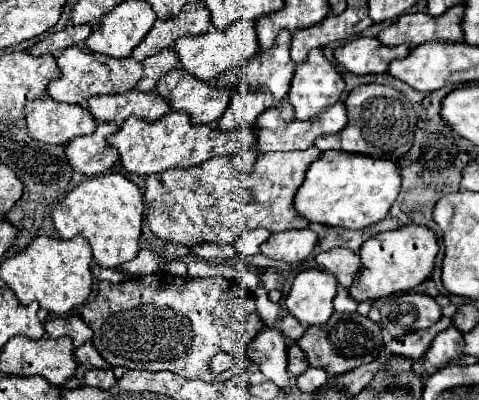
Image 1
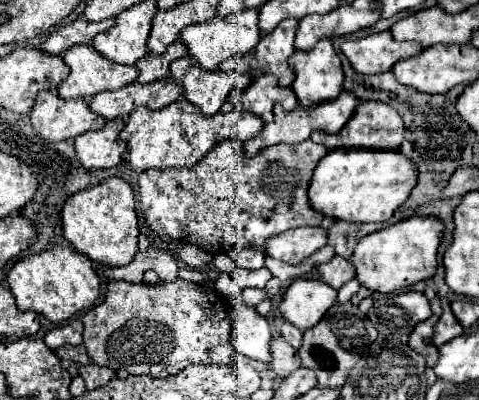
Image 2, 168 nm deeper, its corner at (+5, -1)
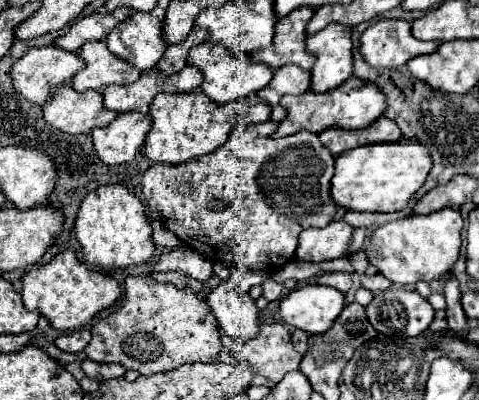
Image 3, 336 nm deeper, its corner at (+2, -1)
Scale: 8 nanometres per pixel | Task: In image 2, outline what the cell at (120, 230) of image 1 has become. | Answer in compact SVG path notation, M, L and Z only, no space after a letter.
M106 178L96 186L84 188L66 200L62 208L64 238L90 260L108 268L126 266L138 252L138 218L134 212L134 192L122 178Z

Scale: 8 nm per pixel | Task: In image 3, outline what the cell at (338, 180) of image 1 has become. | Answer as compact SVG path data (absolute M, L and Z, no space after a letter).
M401 138L391 144L371 144L347 150L335 158L331 196L337 206L357 212L399 212L411 196L425 184L433 162L429 150L419 140Z

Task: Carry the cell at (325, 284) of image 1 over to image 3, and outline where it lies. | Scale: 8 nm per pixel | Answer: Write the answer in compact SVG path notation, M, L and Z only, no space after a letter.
M307 284L281 300L281 318L285 324L307 334L323 334L335 324L343 306L345 296L339 290Z

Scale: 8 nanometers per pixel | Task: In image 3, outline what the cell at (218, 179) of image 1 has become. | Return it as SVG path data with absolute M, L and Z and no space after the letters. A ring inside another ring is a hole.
M271 120L265 122L265 124L235 124L235 126L231 128L231 132L229 132L227 142L225 142L223 146L219 146L215 152L211 152L211 154L205 154L205 156L201 156L201 158L195 158L195 160L191 160L191 162L183 162L183 164L177 164L177 166L171 166L171 164L153 164L153 166L145 172L145 176L143 176L143 194L145 194L147 202L149 202L149 206L151 206L153 210L157 210L157 212L163 216L165 226L167 226L185 246L189 246L191 250L199 252L201 256L205 256L205 258L211 260L211 262L221 262L221 264L225 264L225 266L235 266L235 264L239 264L239 266L243 266L243 268L247 268L247 270L253 270L253 272L259 272L259 270L267 272L267 270L269 270L269 274L273 274L275 270L283 268L283 266L295 256L297 242L299 242L299 234L301 234L303 230L307 230L307 228L313 228L313 226L315 226L315 228L327 226L327 224L335 218L335 214L337 214L337 206L333 206L333 198L331 198L331 178L333 178L333 170L335 170L335 168L333 168L335 158L333 158L333 154L321 144L319 136L313 134L313 132L297 132L297 134L287 136L287 138L271 138L275 130L277 130L277 122L271 122ZM217 198L227 202L227 208L221 210L221 212L213 212L213 210L209 210L209 206L207 206L211 200L217 200Z

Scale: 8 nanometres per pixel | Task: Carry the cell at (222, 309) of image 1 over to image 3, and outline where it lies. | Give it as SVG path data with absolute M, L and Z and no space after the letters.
M127 276L125 298L121 308L113 314L97 320L91 328L91 342L85 354L95 362L117 362L127 370L139 370L145 376L175 370L187 362L215 362L221 350L221 340L217 332L217 320L209 312L209 306L199 300L191 288L177 290L173 284L159 284L151 276Z

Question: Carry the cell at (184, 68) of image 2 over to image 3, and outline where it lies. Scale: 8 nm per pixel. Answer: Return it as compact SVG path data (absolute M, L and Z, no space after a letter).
M203 42L199 46L193 46L189 52L189 64L201 68L203 72L203 84L201 90L219 104L227 104L231 100L237 100L241 96L247 96L251 92L259 92L265 88L273 76L273 70L267 64L253 64L249 56L231 56L227 48L221 48L219 44Z

